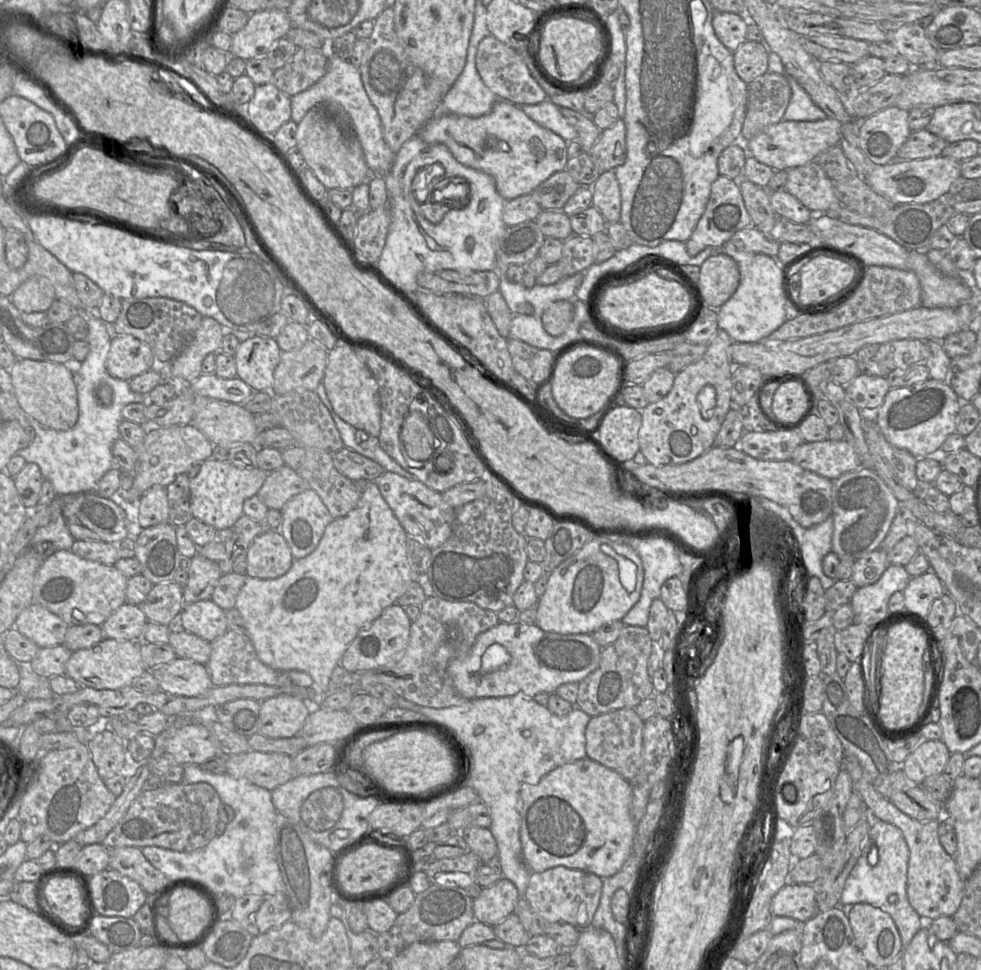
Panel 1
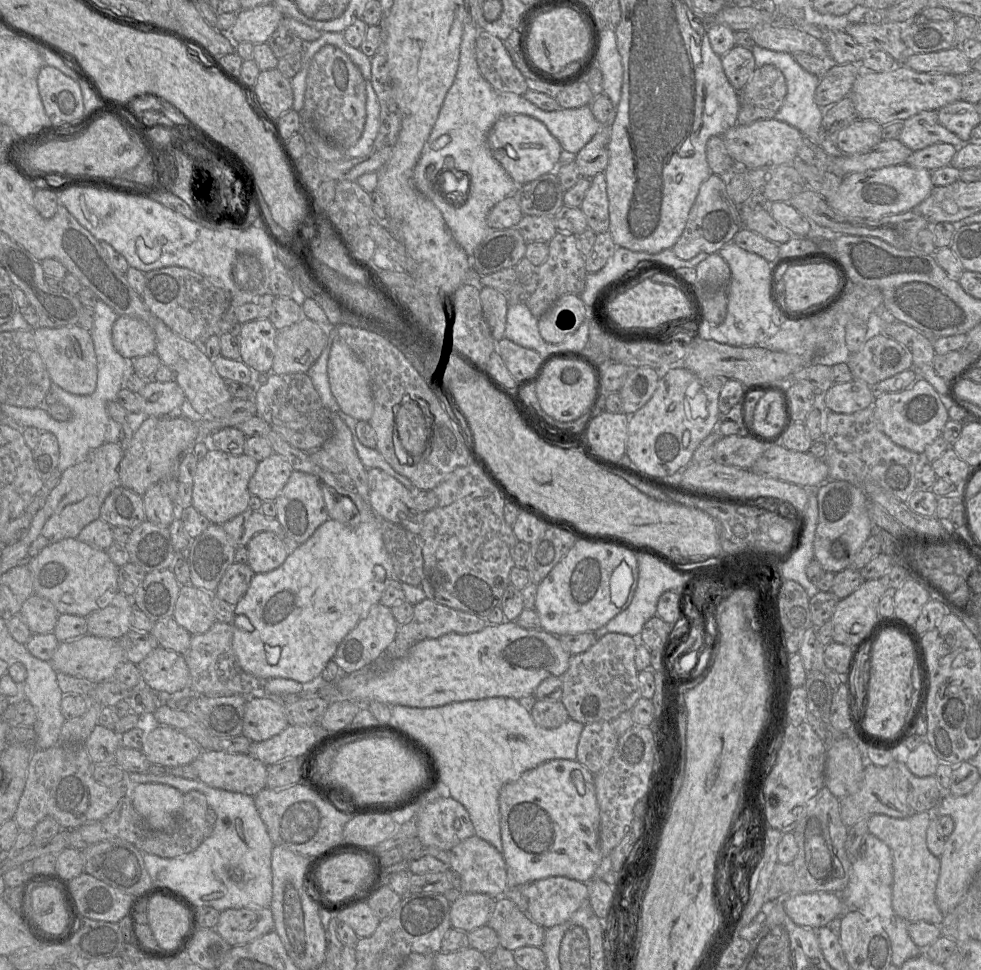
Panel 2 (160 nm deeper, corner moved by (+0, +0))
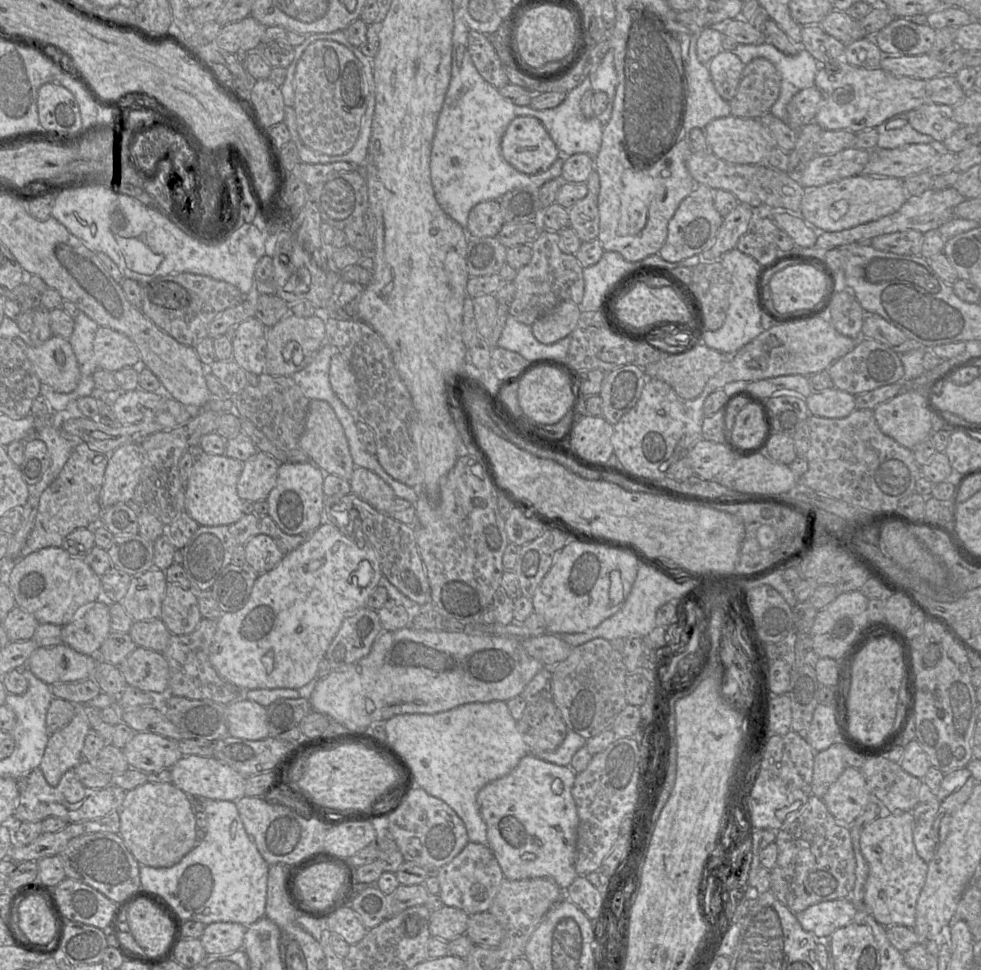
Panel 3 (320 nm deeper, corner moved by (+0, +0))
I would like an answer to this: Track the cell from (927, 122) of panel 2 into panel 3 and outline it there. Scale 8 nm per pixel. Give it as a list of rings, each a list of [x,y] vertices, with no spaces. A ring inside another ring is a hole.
[[[906,113],[895,115],[876,127],[878,149],[894,149],[908,144],[931,144],[939,155],[948,153],[943,143],[916,131],[909,123]]]

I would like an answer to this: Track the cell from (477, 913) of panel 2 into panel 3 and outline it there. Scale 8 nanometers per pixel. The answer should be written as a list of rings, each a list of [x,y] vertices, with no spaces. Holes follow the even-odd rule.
[[[442,906],[431,912],[429,921],[429,932],[432,937],[444,941],[453,940],[465,934],[469,915],[463,910]]]

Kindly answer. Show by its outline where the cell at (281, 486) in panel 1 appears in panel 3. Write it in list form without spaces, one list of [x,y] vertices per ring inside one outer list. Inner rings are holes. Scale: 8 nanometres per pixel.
[[[258,451],[244,462],[237,482],[238,496],[253,503],[267,500],[276,485],[279,465],[275,458]]]

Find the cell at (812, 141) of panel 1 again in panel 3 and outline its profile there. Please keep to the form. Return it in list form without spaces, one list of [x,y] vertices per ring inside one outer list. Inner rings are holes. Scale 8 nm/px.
[[[733,115],[711,121],[704,129],[707,144],[716,157],[734,164],[760,164],[775,146],[775,141],[759,119]]]

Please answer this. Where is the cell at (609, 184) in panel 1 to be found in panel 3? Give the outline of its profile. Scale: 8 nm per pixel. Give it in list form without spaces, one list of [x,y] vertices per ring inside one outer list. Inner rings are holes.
[[[594,158],[594,169],[589,175],[589,178],[586,182],[587,187],[588,187],[588,193],[587,195],[580,201],[578,201],[574,206],[572,206],[569,210],[569,227],[572,228],[576,235],[579,237],[579,239],[584,243],[584,242],[590,242],[592,240],[595,240],[598,238],[599,234],[599,222],[600,222],[600,217],[599,217],[599,210],[598,210],[598,197],[599,197],[599,192],[600,192],[600,178],[597,170],[595,169],[595,158]]]

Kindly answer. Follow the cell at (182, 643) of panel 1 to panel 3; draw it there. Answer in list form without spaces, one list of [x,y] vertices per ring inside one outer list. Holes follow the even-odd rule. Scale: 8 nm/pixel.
[[[160,618],[134,622],[128,633],[138,647],[158,652],[163,652],[167,648],[172,636]]]

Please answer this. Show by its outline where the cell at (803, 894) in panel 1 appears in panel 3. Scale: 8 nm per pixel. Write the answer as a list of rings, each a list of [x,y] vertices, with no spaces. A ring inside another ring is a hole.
[[[851,898],[823,901],[796,913],[796,918],[815,937],[829,937],[836,929],[857,919],[857,904]]]

